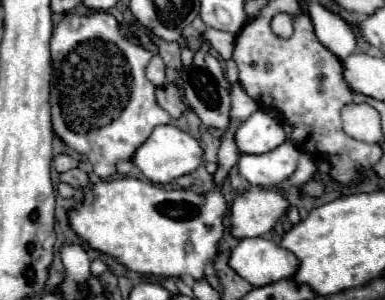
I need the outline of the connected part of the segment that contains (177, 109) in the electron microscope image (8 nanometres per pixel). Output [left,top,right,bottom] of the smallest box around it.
[156,84,186,118]

